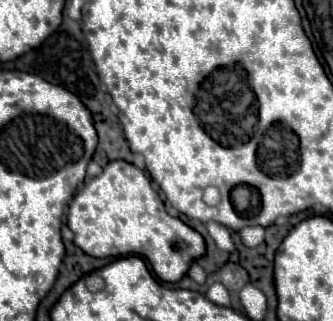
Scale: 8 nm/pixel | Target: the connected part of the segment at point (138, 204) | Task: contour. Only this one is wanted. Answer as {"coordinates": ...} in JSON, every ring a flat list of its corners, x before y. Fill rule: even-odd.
{"coordinates":[[126,160,108,162,100,176,92,178,84,184,84,188,70,202,68,226,74,232,74,244,80,246,86,254,96,256,96,258,128,256,128,254,144,256,152,264,158,278,162,278,164,282,178,282,188,272,190,264,206,254,204,238,194,228,184,224,180,218,170,216,164,210,164,202,152,188,150,178,140,168,136,168,134,164,130,164]]}

